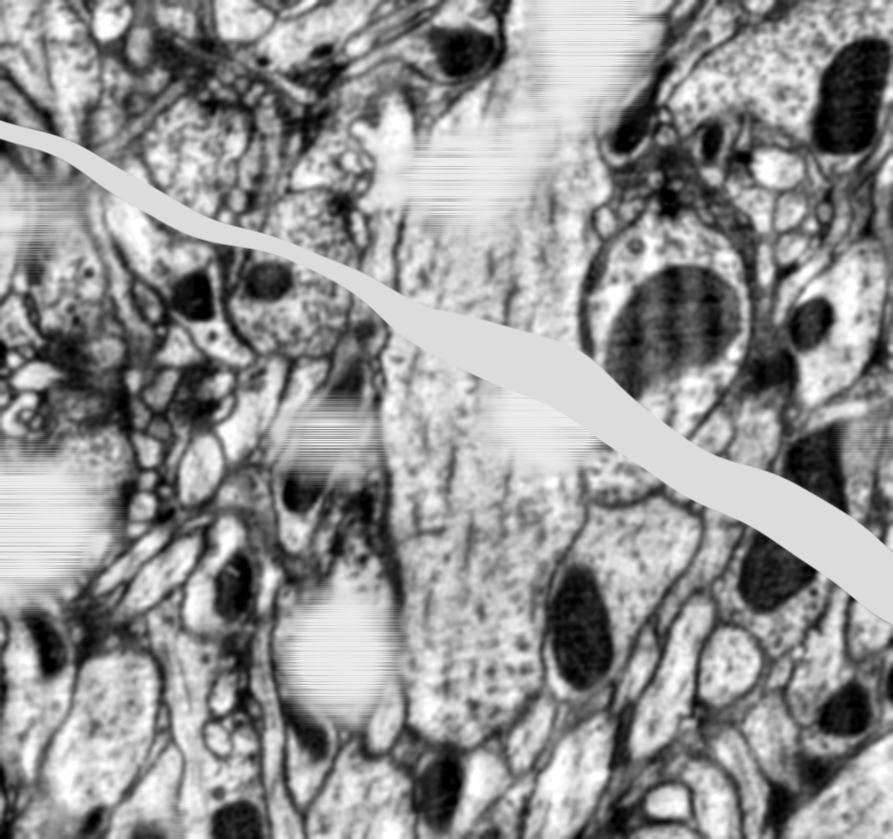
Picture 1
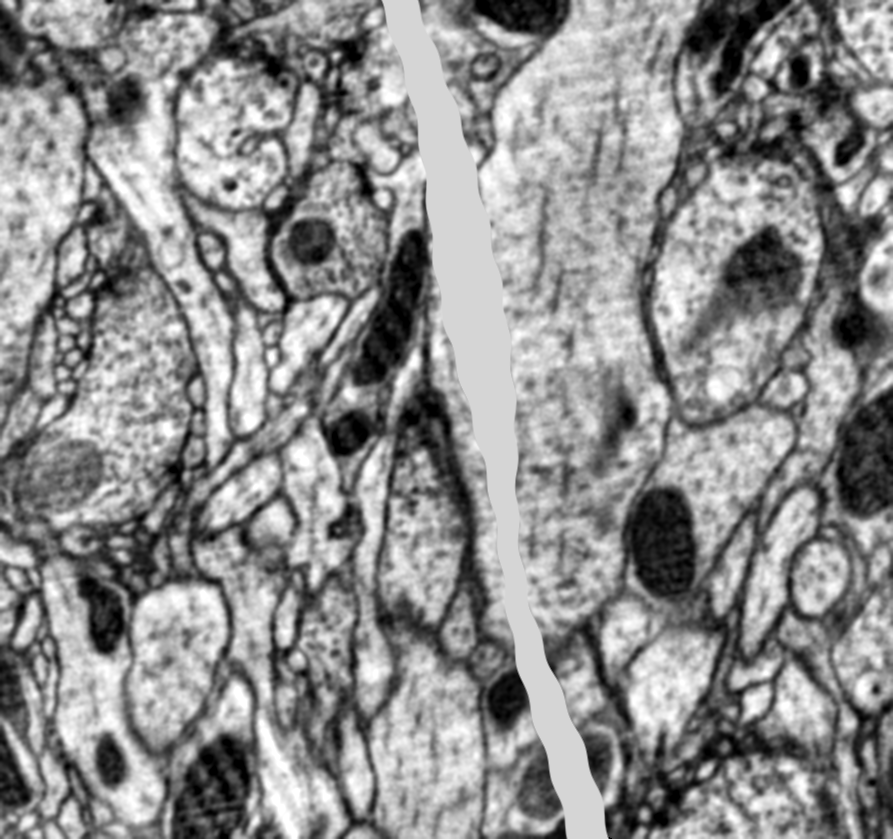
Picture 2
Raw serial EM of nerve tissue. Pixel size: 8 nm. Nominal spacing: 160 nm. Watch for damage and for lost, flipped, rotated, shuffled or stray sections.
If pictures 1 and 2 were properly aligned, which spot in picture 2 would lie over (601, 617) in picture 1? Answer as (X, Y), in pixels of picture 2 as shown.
(685, 556)

